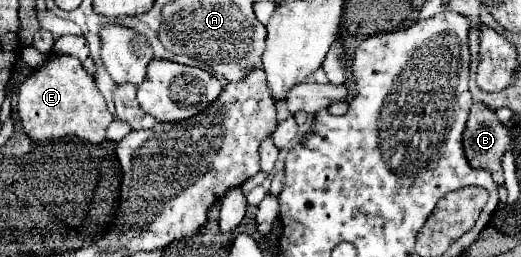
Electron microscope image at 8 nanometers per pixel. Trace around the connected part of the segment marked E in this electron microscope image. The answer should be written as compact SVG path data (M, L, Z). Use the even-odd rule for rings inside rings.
M50 52L46 64L36 68L18 86L16 114L32 140L58 140L66 136L76 136L92 144L104 140L106 126L114 120L104 96L94 84L94 78L86 74L80 60L76 56L56 52Z

